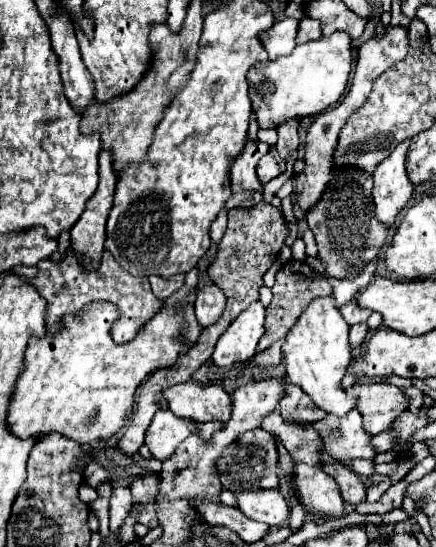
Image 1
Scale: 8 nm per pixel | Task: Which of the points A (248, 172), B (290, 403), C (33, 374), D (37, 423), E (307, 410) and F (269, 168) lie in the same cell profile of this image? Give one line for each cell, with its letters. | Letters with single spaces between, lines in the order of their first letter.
A
B E
C D
F

